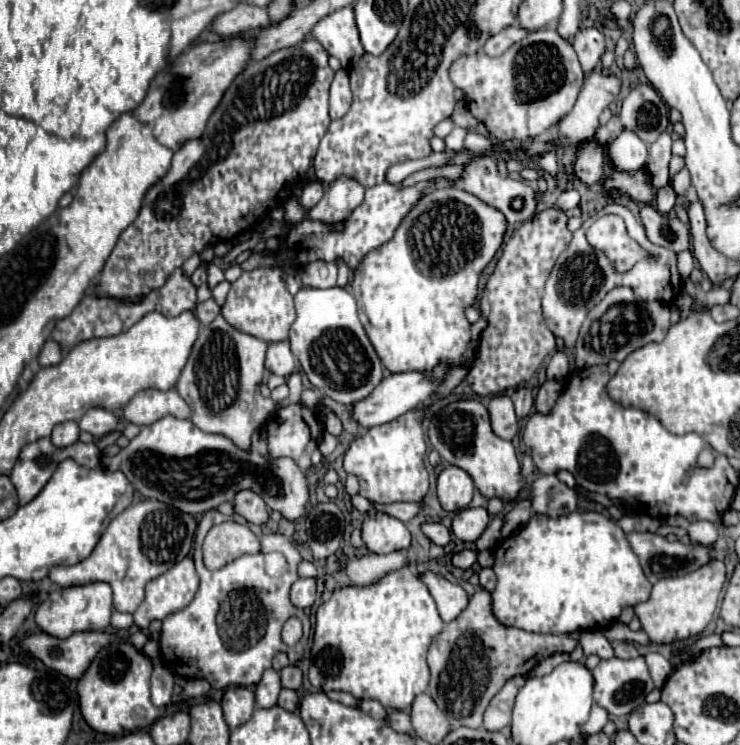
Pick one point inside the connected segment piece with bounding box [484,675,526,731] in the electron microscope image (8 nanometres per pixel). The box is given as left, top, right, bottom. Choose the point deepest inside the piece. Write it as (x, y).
(497, 716)

